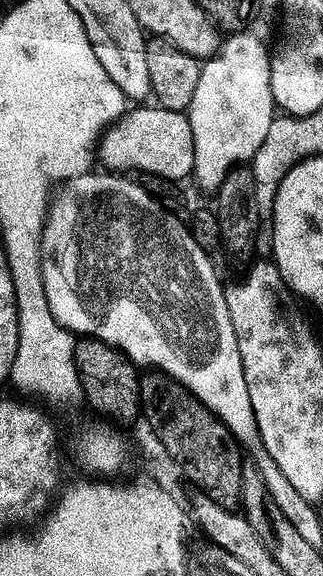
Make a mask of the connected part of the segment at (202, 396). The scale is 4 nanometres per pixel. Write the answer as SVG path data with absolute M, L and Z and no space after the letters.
M89 171L83 177L76 177L67 182L64 189L51 198L48 211L48 222L44 225L44 238L42 239L42 252L44 252L44 262L42 263L42 275L46 283L46 299L50 303L50 311L54 319L69 333L77 338L96 338L105 341L108 345L120 350L137 366L143 367L148 371L159 371L175 380L178 384L184 385L202 404L210 409L217 418L225 424L226 428L232 432L239 446L250 456L253 464L259 469L265 483L271 488L274 496L295 500L297 498L294 487L286 479L266 451L262 443L261 429L258 427L257 415L254 413L253 403L250 400L250 387L246 387L246 375L242 367L242 351L238 351L238 335L234 335L234 323L230 319L230 307L226 303L224 295L225 284L220 283L220 277L216 274L216 269L212 266L213 258L205 253L198 243L194 243L191 228L184 225L169 210L165 209L155 197L151 197L144 189L143 184L136 185L124 175L113 175L108 171Z

